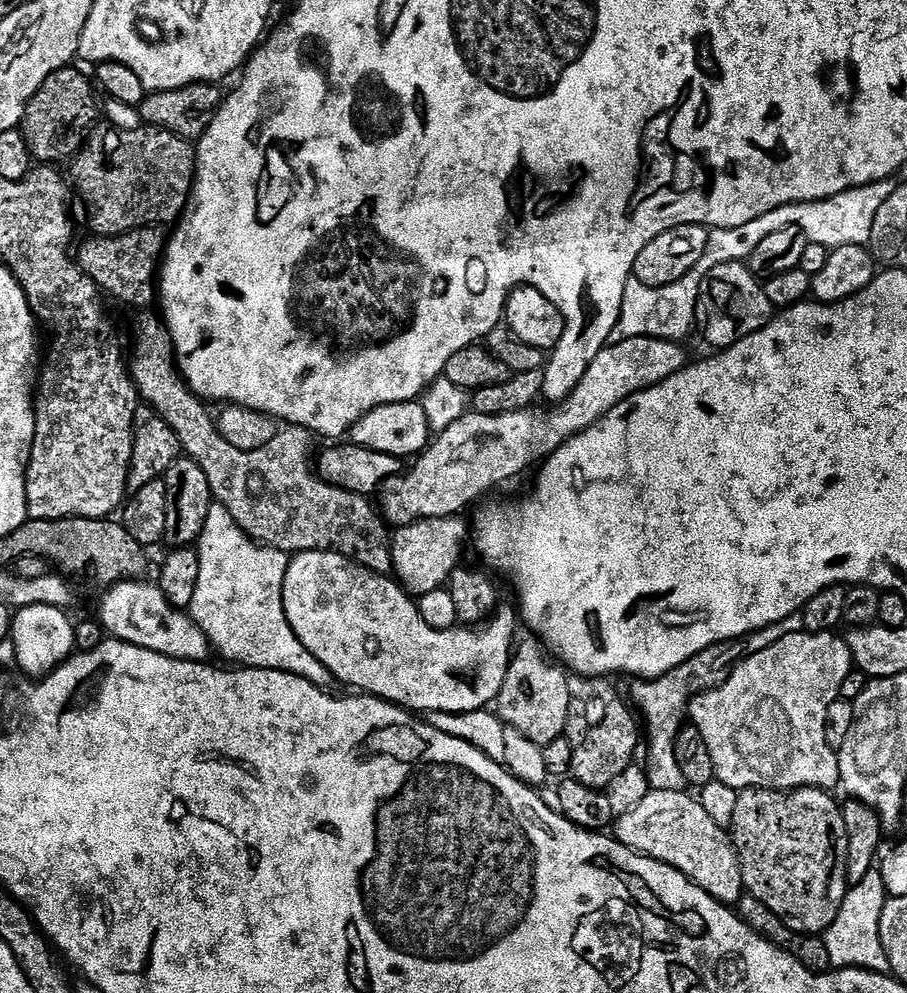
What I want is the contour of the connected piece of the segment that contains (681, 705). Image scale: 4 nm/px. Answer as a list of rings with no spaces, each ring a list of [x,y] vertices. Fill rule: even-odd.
[[[799,615],[786,618],[780,624],[763,628],[761,632],[739,640],[723,640],[721,644],[710,646],[698,654],[694,654],[686,662],[682,662],[674,670],[656,677],[654,680],[641,679],[632,688],[631,703],[636,703],[635,711],[644,715],[644,724],[648,727],[648,786],[651,791],[670,790],[679,792],[685,787],[682,770],[678,770],[678,758],[674,758],[674,742],[686,720],[686,709],[693,696],[710,688],[717,688],[732,673],[733,667],[745,656],[773,644],[790,632],[799,632],[802,621]]]

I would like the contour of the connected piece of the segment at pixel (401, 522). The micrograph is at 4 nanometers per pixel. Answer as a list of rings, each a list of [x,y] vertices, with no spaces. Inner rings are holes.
[[[639,336],[638,338],[626,338],[625,340],[617,339],[615,342],[609,343],[608,347],[603,348],[603,350],[600,351],[598,358],[594,358],[594,362],[590,362],[590,366],[586,370],[582,380],[578,382],[575,390],[571,392],[567,398],[559,401],[559,403],[553,407],[556,409],[553,410],[552,416],[547,416],[546,413],[539,412],[539,407],[536,406],[523,408],[522,410],[514,410],[513,412],[507,412],[506,414],[478,414],[477,412],[471,410],[465,412],[464,416],[462,418],[458,418],[458,420],[454,422],[452,426],[446,426],[446,430],[439,432],[439,434],[435,437],[436,441],[433,439],[431,443],[425,447],[424,451],[419,453],[419,455],[417,455],[415,459],[409,463],[413,463],[409,466],[409,468],[407,465],[407,467],[401,470],[397,476],[391,476],[390,479],[384,481],[384,483],[380,485],[378,489],[378,497],[380,496],[380,500],[378,499],[378,511],[380,515],[384,517],[385,521],[387,521],[387,523],[391,525],[393,529],[397,529],[405,528],[406,525],[413,524],[419,520],[429,520],[430,518],[446,518],[447,516],[454,516],[463,513],[465,511],[463,508],[466,507],[467,504],[470,504],[474,500],[478,499],[483,492],[488,491],[490,488],[496,488],[499,486],[499,484],[506,483],[507,480],[514,479],[519,472],[526,471],[532,463],[535,465],[537,461],[539,461],[541,457],[543,457],[545,453],[549,451],[549,449],[557,448],[558,446],[566,443],[571,436],[577,436],[579,432],[585,432],[590,425],[596,424],[597,421],[601,420],[602,417],[604,417],[604,415],[611,410],[611,408],[616,406],[618,402],[627,398],[627,396],[633,396],[635,392],[640,392],[642,389],[649,388],[655,384],[661,384],[662,381],[667,378],[667,376],[672,376],[678,370],[682,370],[685,364],[689,363],[690,356],[687,356],[687,354],[684,353],[680,348],[683,347],[681,347],[681,345],[675,340],[659,340],[653,336]]]

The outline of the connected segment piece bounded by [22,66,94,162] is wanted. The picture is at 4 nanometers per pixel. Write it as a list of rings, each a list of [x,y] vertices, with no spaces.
[[[72,66],[61,68],[56,75],[45,80],[24,109],[22,131],[28,148],[37,161],[52,162],[64,140],[64,132],[70,131],[72,123],[92,104],[93,81],[88,81],[82,73],[75,72],[74,69]]]

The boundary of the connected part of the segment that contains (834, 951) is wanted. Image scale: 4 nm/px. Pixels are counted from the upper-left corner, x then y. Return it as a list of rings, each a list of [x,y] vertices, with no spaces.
[[[876,866],[868,870],[862,879],[855,881],[844,893],[838,917],[822,936],[832,967],[838,970],[864,968],[872,972],[888,972],[889,959],[882,950],[880,932],[881,912],[887,899],[888,893],[881,872]]]

